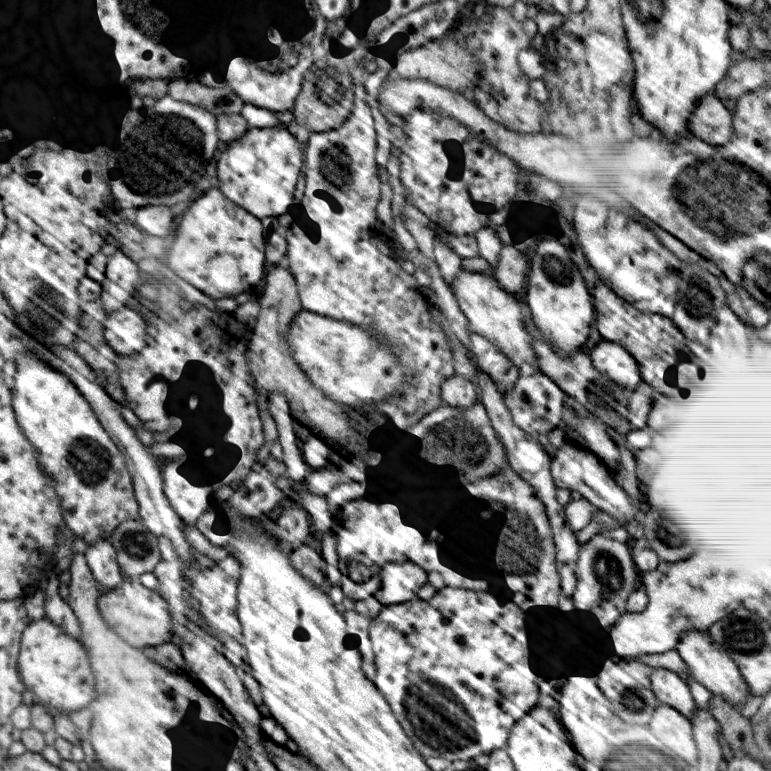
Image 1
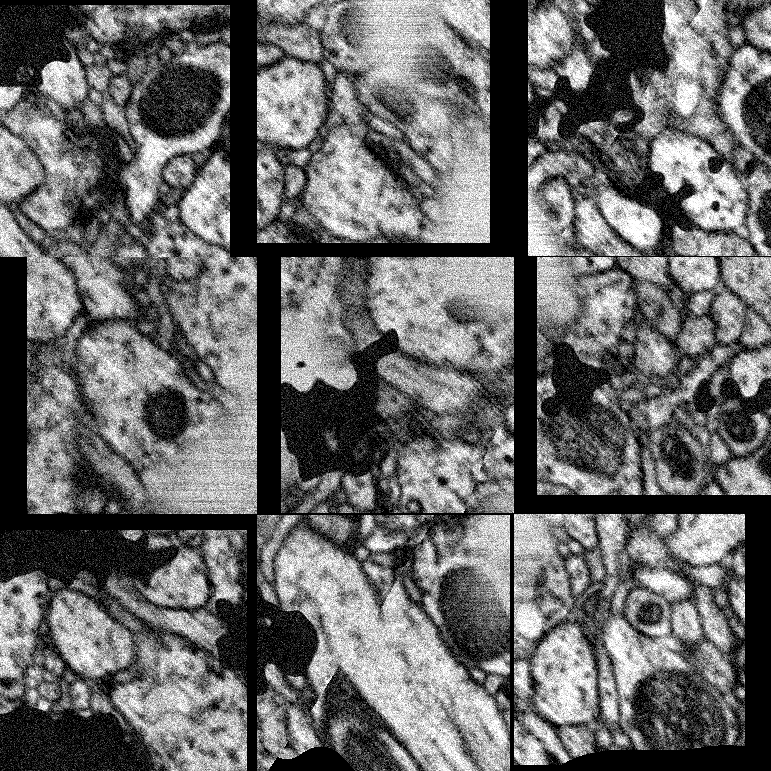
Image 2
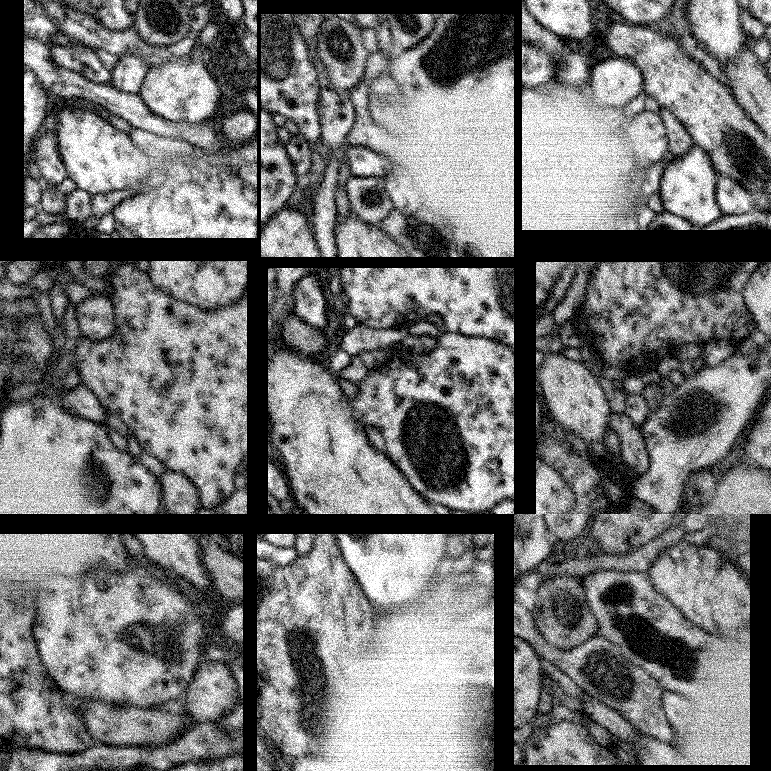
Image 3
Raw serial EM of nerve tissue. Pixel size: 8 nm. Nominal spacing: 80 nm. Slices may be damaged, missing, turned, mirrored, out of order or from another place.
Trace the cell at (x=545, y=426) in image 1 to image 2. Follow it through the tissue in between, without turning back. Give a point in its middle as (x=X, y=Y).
(x=577, y=435)

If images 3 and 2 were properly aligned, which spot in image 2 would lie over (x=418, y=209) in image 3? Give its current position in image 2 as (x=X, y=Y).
(x=696, y=625)

